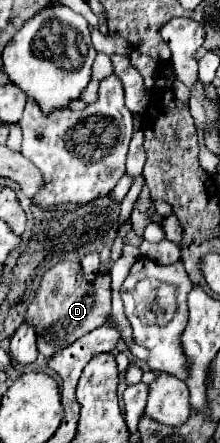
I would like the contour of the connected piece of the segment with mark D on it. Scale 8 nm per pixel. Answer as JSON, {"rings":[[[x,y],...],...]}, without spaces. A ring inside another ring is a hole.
{"rings":[[[60,262],[52,266],[44,278],[36,296],[28,308],[26,320],[36,326],[40,352],[50,358],[54,352],[70,346],[74,340],[82,338],[90,330],[106,324],[110,314],[110,278],[102,274],[84,274],[76,262]]]}

